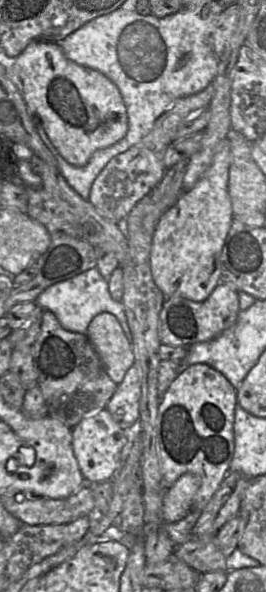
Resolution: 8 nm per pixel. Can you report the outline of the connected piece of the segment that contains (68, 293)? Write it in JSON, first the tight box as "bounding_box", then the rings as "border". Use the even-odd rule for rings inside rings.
{"bounding_box":[36,267,132,343],"border":[[[97,267],[49,286],[37,297],[36,303],[42,309],[52,311],[65,329],[85,335],[90,322],[95,316],[103,312],[113,314],[121,324],[128,341],[132,343],[132,336],[122,314],[124,306],[122,302],[112,297],[109,292],[108,280]]]}

